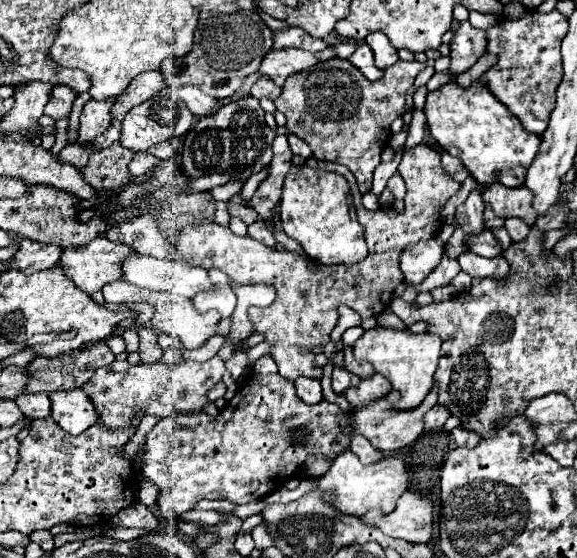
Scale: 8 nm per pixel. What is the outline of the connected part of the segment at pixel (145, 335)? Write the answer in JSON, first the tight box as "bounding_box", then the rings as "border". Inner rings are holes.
{"bounding_box":[138,328,162,362],"border":[[[140,328],[138,336],[140,336],[138,354],[140,354],[142,362],[156,362],[162,356],[162,348],[158,344],[156,332],[152,328]]]}

